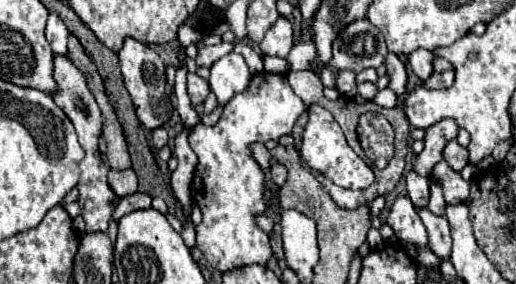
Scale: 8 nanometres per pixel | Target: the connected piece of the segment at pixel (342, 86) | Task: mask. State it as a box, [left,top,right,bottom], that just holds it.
[338,72,358,98]

